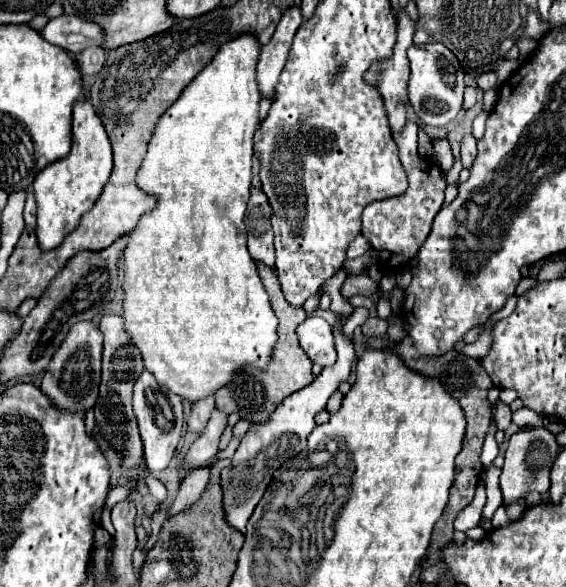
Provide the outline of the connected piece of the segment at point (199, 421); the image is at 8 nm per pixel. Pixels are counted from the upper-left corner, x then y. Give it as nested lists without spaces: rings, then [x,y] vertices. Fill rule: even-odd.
[[[209,395],[201,401],[193,401],[191,403],[191,415],[189,415],[189,421],[187,421],[189,429],[191,431],[203,431],[213,409],[215,409],[215,397],[213,395]]]

